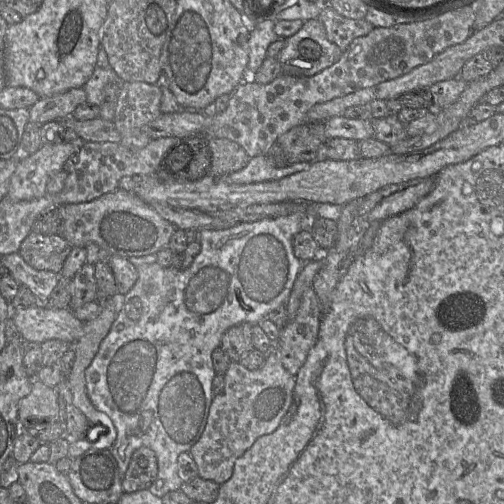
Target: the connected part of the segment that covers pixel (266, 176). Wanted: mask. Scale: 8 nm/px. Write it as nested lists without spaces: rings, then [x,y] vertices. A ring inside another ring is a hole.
[[[264,155],[249,158],[247,165],[241,170],[223,177],[235,184],[251,184],[279,180],[292,174],[305,171],[311,166],[310,162],[300,162],[284,168],[273,166]]]

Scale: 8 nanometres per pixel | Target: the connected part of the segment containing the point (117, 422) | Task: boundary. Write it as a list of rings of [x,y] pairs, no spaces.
[[[307,205],[305,211],[298,211],[276,218],[262,219],[255,222],[241,222],[223,230],[200,230],[199,243],[201,250],[194,261],[185,270],[174,267],[162,267],[157,263],[156,254],[128,258],[138,272],[138,278],[131,290],[123,296],[122,305],[110,328],[109,333],[101,342],[98,352],[86,369],[85,380],[88,397],[93,406],[105,413],[114,424],[117,431],[117,438],[113,446],[109,449],[115,457],[120,475],[125,475],[129,466],[132,454],[140,447],[152,449],[157,457],[158,473],[157,479],[149,487],[151,494],[162,498],[170,491],[180,490],[184,483],[178,475],[178,456],[183,452],[189,452],[191,447],[201,437],[209,415],[209,409],[214,397],[212,391],[212,381],[216,375],[212,362],[212,352],[220,347],[223,334],[232,326],[249,323],[258,325],[262,320],[267,319],[267,315],[280,306],[285,306],[291,295],[294,283],[302,270],[303,262],[298,259],[293,250],[294,236],[304,229],[309,229],[309,222],[313,216],[312,205]]]

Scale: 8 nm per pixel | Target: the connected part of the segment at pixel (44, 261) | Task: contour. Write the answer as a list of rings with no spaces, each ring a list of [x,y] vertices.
[[[31,231],[21,243],[18,254],[36,270],[60,274],[72,248],[62,235],[42,235]]]

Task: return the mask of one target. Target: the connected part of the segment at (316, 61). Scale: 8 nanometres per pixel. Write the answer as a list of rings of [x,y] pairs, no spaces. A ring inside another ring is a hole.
[[[317,18],[305,21],[297,33],[285,39],[277,60],[283,75],[310,77],[338,62],[342,53],[328,40],[325,27]]]

